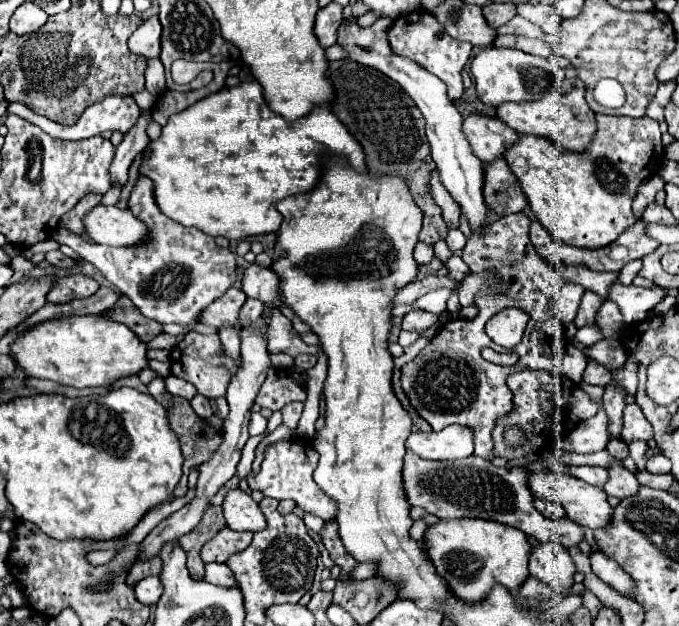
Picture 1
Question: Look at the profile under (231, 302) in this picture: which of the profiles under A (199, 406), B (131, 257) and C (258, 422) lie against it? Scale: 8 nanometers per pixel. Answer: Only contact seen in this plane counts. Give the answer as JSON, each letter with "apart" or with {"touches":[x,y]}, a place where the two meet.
{"A":"apart","B":{"touches":[213,301]},"C":"apart"}

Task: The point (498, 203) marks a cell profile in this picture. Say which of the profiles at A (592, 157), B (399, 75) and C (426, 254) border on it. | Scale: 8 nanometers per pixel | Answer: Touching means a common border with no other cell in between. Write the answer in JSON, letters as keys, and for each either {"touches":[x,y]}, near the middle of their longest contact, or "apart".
{"A":{"touches":[517,181]},"B":{"touches":[482,190]},"C":"apart"}

